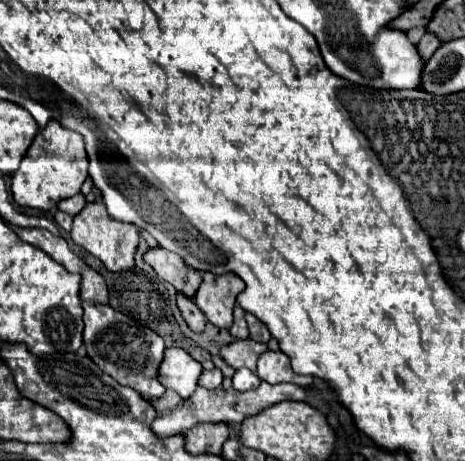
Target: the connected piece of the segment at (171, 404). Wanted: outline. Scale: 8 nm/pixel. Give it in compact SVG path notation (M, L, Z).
M261 382L259 388L247 390L247 392L237 392L233 388L229 390L221 388L217 392L209 392L199 386L195 394L189 396L187 400L177 396L173 390L167 390L165 396L161 396L161 400L151 400L151 404L157 408L157 418L153 420L151 428L153 432L157 432L157 436L173 436L177 432L187 432L189 428L201 422L243 422L247 416L255 416L263 408L269 408L279 400L305 400L305 396L307 396L307 388L301 388L295 384L281 384L279 388L267 382Z

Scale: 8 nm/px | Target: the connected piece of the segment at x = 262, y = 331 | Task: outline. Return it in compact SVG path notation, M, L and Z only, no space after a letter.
M247 314L247 322L249 322L249 338L251 340L261 342L261 344L267 344L271 340L271 334L269 334L269 328L265 322L261 322L253 314Z

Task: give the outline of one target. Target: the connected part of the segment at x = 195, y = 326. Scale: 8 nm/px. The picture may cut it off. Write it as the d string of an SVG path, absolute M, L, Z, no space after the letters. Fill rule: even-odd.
M181 292L181 294L177 294L177 306L179 306L183 318L187 320L189 328L191 328L193 332L201 332L201 330L205 328L205 322L207 322L207 320L205 320L205 314L197 308L197 304L195 304L193 298L189 298L189 296L185 296L185 294Z

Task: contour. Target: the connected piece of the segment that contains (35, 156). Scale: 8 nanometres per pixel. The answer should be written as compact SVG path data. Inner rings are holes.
M49 120L49 124L37 132L25 158L21 160L21 166L11 178L13 198L21 206L51 210L57 206L59 200L75 196L81 190L81 184L89 176L87 168L89 168L89 158L81 134L71 132L69 128L61 126L57 120Z

